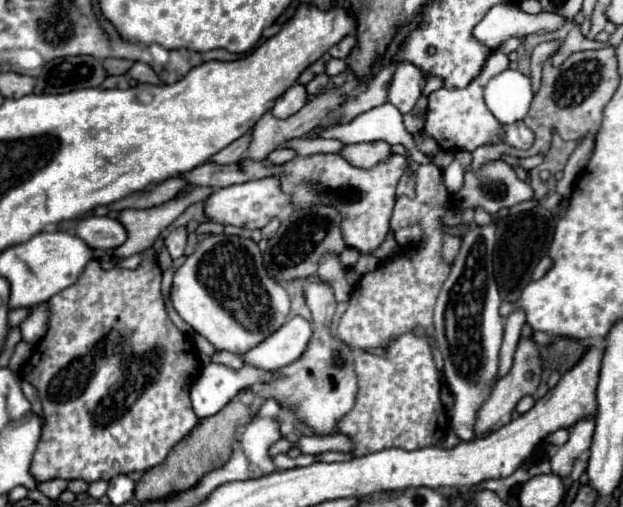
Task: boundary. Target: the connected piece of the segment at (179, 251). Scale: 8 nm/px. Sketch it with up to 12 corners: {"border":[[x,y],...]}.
{"border":[[187,228],[175,230],[165,238],[173,260],[183,256]]}

